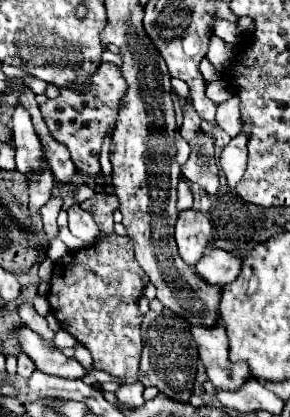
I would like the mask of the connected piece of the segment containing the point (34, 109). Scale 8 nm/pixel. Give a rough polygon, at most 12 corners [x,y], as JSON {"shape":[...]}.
{"shape":[[23,90],[19,102],[31,114],[45,146],[45,160],[61,184],[73,184],[77,168],[69,150],[49,136],[35,94]]}

